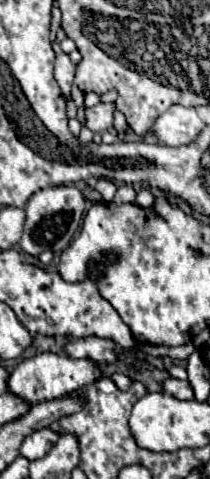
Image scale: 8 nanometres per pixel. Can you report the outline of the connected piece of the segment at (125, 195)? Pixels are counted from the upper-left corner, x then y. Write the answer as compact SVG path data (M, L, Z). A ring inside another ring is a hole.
M122 185L122 187L118 187L118 191L116 191L112 203L116 203L116 205L122 205L122 203L134 203L134 199L136 199L134 189L132 189L130 185Z

